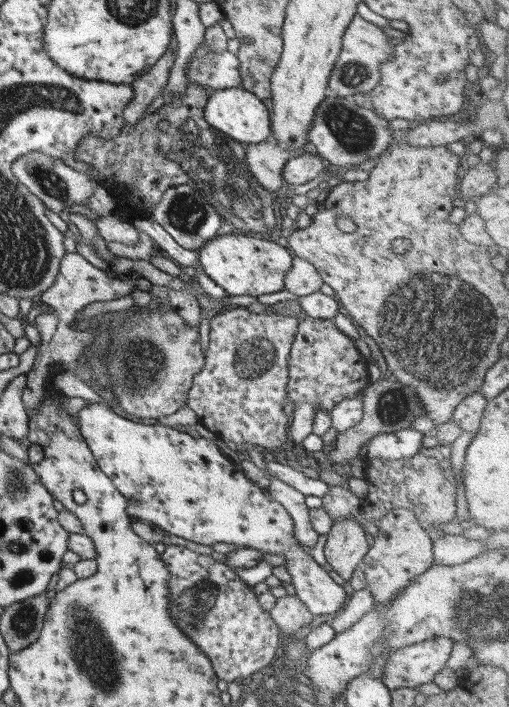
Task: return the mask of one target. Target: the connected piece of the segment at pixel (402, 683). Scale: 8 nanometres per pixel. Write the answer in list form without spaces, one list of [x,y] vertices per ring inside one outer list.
[[[435,635],[435,638],[426,638],[421,642],[394,650],[383,666],[380,681],[389,690],[419,687],[419,685],[431,683],[435,674],[445,667],[451,646],[450,638]]]

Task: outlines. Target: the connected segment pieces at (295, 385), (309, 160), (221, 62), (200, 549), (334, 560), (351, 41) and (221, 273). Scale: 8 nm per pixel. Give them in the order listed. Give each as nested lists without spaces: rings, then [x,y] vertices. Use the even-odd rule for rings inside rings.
[[[306,316],[298,322],[297,332],[288,354],[288,381],[286,384],[287,402],[293,402],[293,419],[289,424],[289,437],[296,443],[312,432],[312,420],[317,409],[327,412],[342,398],[361,397],[369,384],[366,362],[347,338],[333,325],[332,319]]]
[[[293,153],[282,168],[282,177],[290,188],[305,184],[323,172],[323,162],[317,155]]]
[[[202,42],[185,65],[185,84],[207,86],[213,90],[240,87],[241,78],[237,65],[239,62],[233,54],[226,50],[215,53]]]
[[[131,519],[129,527],[131,527],[131,531],[133,531],[134,534],[137,534],[137,536],[143,539],[144,542],[147,542],[147,544],[155,545],[159,542],[165,546],[181,546],[183,548],[187,548],[187,550],[191,550],[191,552],[195,552],[195,554],[205,556],[208,556],[213,552],[209,546],[197,544],[190,540],[185,540],[181,537],[171,535],[164,530],[157,528],[157,526],[151,527],[139,520]]]
[[[350,516],[333,520],[329,532],[325,534],[325,561],[344,581],[351,579],[370,546],[369,536],[354,519]]]
[[[355,13],[347,28],[343,31],[341,50],[331,67],[327,80],[327,91],[335,97],[353,98],[354,94],[369,94],[379,83],[379,65],[385,60],[391,59],[392,45],[387,41],[387,35],[381,31],[381,27],[367,22]]]
[[[232,232],[209,239],[197,250],[201,270],[229,296],[261,296],[284,289],[285,273],[291,268],[292,256],[288,249],[268,241]]]

